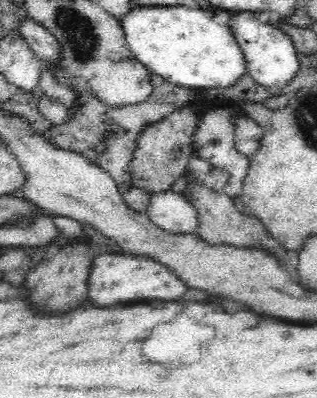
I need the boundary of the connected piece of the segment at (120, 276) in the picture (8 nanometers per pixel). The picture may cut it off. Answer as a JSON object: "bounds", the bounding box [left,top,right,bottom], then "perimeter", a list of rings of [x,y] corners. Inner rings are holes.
{"bounds":[88,253,187,307],"perimeter":[[[101,253],[91,263],[88,276],[89,301],[97,307],[111,307],[117,303],[143,303],[149,299],[179,299],[187,291],[179,280],[164,264],[151,257],[125,257]]]}

